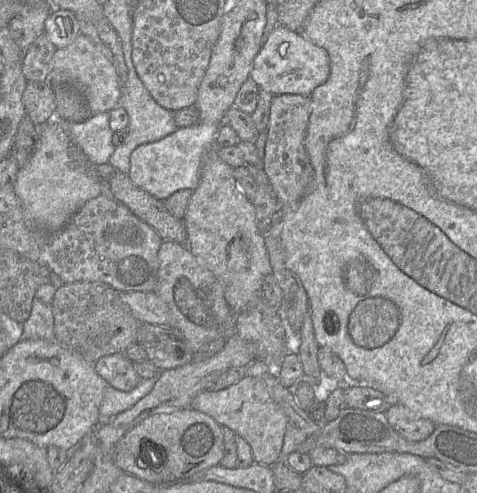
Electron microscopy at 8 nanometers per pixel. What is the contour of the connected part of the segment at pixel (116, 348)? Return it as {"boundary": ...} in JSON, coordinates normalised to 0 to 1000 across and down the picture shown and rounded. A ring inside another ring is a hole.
{"boundary":[[[168,570],[134,576],[117,586],[107,623],[115,692],[161,714],[187,734],[201,734],[222,720],[258,716],[268,702],[287,696],[287,669],[296,653],[279,641],[270,621],[258,611],[256,592],[220,574]]]}

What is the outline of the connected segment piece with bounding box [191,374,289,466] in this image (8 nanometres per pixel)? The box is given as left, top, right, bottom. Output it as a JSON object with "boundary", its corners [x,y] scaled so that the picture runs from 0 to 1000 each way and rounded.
{"boundary":[[[514,759],[499,777],[472,789],[423,793],[405,809],[400,826],[509,886],[526,907],[532,937],[568,945],[587,933],[606,848],[545,769]]]}

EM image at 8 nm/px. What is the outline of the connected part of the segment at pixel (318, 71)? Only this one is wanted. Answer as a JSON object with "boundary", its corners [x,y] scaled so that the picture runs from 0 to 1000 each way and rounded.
{"boundary":[[[579,53],[562,71],[532,120],[522,158],[549,185],[572,193],[633,193],[648,197],[692,150],[692,120],[677,97],[644,79],[631,65]]]}

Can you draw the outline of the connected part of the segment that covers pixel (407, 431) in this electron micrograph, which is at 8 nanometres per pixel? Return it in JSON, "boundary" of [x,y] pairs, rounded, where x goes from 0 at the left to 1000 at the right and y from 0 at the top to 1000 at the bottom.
{"boundary":[[[828,817],[807,842],[820,864],[857,895],[876,897],[897,888],[912,872],[914,860],[862,838],[849,824]]]}

